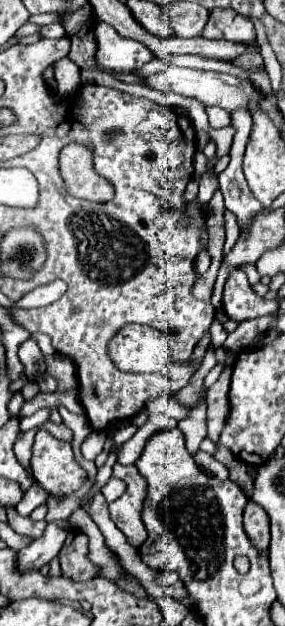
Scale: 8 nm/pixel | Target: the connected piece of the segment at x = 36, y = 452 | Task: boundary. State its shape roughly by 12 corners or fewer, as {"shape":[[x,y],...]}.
{"shape":[[35,433],[33,477],[51,495],[77,491],[87,471],[69,443]]}

